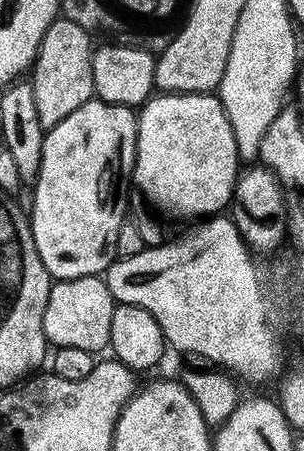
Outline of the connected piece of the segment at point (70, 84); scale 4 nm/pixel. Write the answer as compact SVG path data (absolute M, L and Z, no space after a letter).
M59 18L51 24L38 47L38 56L32 65L32 83L36 98L36 114L40 114L43 128L55 128L72 110L84 106L95 99L94 79L92 78L92 58L95 45L90 44L91 33L76 22Z

